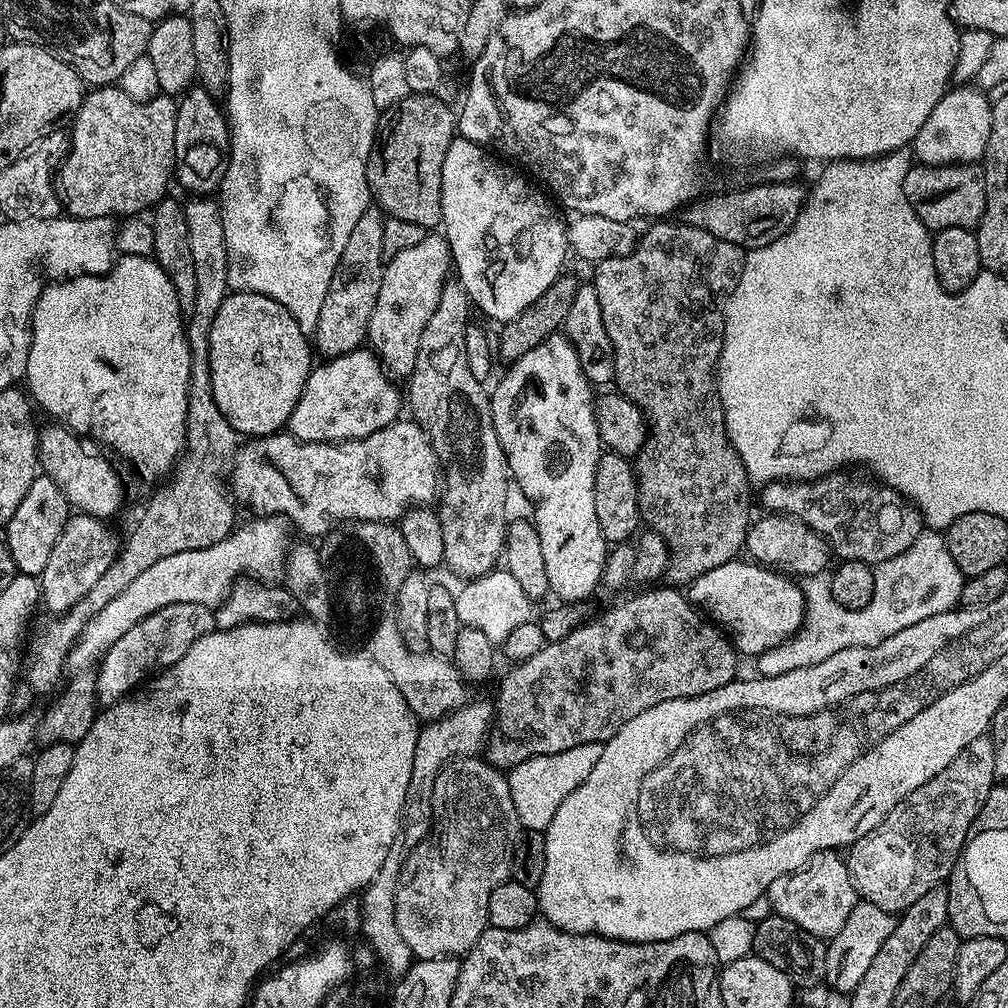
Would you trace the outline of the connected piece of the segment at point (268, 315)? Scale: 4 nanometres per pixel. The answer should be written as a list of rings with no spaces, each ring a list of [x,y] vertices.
[[[229,291],[228,297],[224,299],[218,314],[214,317],[214,326],[210,329],[210,382],[214,386],[214,402],[218,402],[218,410],[222,410],[222,414],[230,422],[230,426],[241,437],[270,436],[274,432],[281,431],[292,417],[294,406],[306,386],[306,378],[312,372],[314,367],[312,356],[314,357],[314,348],[309,337],[298,326],[298,322],[294,322],[294,318],[290,314],[290,310],[286,310],[286,306],[282,306],[278,302],[274,302],[274,298],[266,298],[262,294]]]

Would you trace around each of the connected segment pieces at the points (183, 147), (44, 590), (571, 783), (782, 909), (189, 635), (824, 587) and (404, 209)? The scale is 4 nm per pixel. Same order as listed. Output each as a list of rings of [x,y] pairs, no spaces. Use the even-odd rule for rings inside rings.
[[[193,86],[179,97],[176,105],[174,146],[176,147],[175,179],[188,194],[212,194],[228,173],[230,159],[230,125],[225,109],[213,93],[203,86]]]
[[[69,515],[62,534],[58,534],[58,542],[54,542],[54,550],[50,550],[50,559],[46,561],[46,570],[42,570],[42,574],[38,577],[40,599],[43,607],[48,607],[49,613],[63,614],[70,611],[79,600],[86,598],[86,594],[90,594],[90,590],[94,590],[94,582],[98,582],[98,578],[102,578],[102,574],[106,574],[106,570],[116,559],[118,549],[122,544],[121,537],[116,537],[104,524],[107,523],[99,516]]]
[[[583,744],[558,754],[535,756],[511,769],[507,773],[510,798],[514,798],[514,810],[518,810],[521,829],[543,832],[548,828],[550,818],[554,818],[558,806],[562,806],[562,798],[574,794],[574,790],[578,790],[578,786],[590,778],[590,770],[594,770],[594,762],[598,762],[600,750],[601,745]]]
[[[832,850],[819,852],[797,872],[774,878],[766,895],[775,915],[790,918],[790,922],[798,922],[802,930],[810,930],[810,934],[819,936],[825,942],[836,936],[842,926],[846,926],[850,912],[858,903],[845,857]]]
[[[182,602],[181,604],[171,604],[138,622],[134,630],[122,634],[114,646],[103,656],[99,663],[100,673],[94,679],[94,691],[96,699],[101,705],[107,706],[115,700],[121,700],[129,692],[140,687],[149,678],[161,673],[165,668],[173,668],[206,634],[210,634],[216,628],[216,617],[213,609],[202,606],[201,604],[191,604]]]
[[[925,530],[901,554],[875,565],[874,594],[866,606],[855,610],[842,606],[832,597],[831,575],[805,576],[802,587],[806,593],[804,621],[799,632],[778,646],[755,657],[760,676],[790,674],[790,670],[802,670],[818,662],[826,662],[830,654],[851,648],[872,648],[878,642],[886,642],[898,630],[922,622],[934,614],[955,609],[960,602],[965,577],[950,556],[943,535]]]
[[[418,92],[411,94],[398,102],[397,105],[390,106],[382,112],[382,119],[378,124],[376,133],[376,142],[372,145],[372,153],[368,159],[368,188],[372,191],[373,201],[388,216],[402,218],[405,222],[415,222],[416,225],[422,226],[425,230],[436,230],[441,227],[440,219],[442,218],[442,162],[446,162],[446,150],[450,150],[450,142],[455,140],[458,135],[458,116],[444,100],[439,100],[439,95],[430,92]]]

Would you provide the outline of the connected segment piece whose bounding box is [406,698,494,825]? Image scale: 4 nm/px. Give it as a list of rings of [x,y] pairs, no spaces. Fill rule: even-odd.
[[[469,699],[458,710],[440,720],[429,720],[421,727],[418,742],[414,746],[414,770],[410,770],[410,786],[408,787],[408,803],[406,820],[412,824],[427,825],[430,820],[430,805],[434,778],[451,762],[462,756],[479,757],[485,751],[486,741],[492,731],[494,704],[491,699]]]

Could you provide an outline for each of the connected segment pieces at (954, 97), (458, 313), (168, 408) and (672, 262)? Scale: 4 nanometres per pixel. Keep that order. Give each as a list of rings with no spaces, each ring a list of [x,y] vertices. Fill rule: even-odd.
[[[979,87],[955,88],[945,92],[910,145],[915,159],[921,164],[963,166],[983,161],[986,142],[990,142],[993,101],[987,100]]]
[[[452,278],[445,283],[438,306],[434,310],[434,314],[430,314],[430,322],[426,322],[426,330],[422,330],[422,342],[418,346],[418,354],[414,362],[414,370],[412,375],[407,377],[408,392],[406,388],[406,404],[412,407],[410,412],[411,419],[415,420],[424,433],[427,434],[429,440],[432,441],[432,448],[436,451],[436,457],[443,465],[442,472],[442,491],[438,496],[438,515],[440,517],[440,525],[442,526],[442,546],[444,547],[444,564],[452,567],[458,575],[464,576],[460,578],[471,578],[473,576],[484,576],[487,572],[493,571],[501,563],[504,554],[504,530],[506,527],[506,515],[504,516],[504,503],[508,500],[508,484],[510,488],[510,473],[508,471],[508,463],[506,462],[506,454],[502,450],[502,442],[498,442],[498,434],[494,430],[494,418],[492,417],[492,402],[489,393],[484,392],[485,385],[478,378],[474,378],[474,374],[470,374],[470,365],[466,363],[466,342],[464,335],[469,326],[470,317],[468,317],[468,308],[470,309],[470,301],[466,290],[460,285],[459,279]]]
[[[124,254],[113,263],[112,271],[104,276],[76,276],[73,280],[62,280],[58,284],[50,284],[44,289],[44,293],[40,295],[32,311],[32,341],[28,351],[26,385],[28,384],[27,391],[35,407],[39,411],[41,408],[42,411],[49,412],[53,421],[69,428],[77,436],[81,438],[89,436],[97,445],[105,449],[113,448],[122,459],[129,460],[136,467],[136,472],[140,476],[165,475],[164,477],[167,477],[175,469],[176,461],[180,459],[186,447],[190,368],[190,346],[188,345],[185,313],[178,302],[174,282],[170,282],[166,270],[162,270],[162,266],[158,266],[158,262],[151,255]]]
[[[664,218],[659,222],[649,223],[652,225],[637,239],[634,251],[625,256],[606,258],[595,265],[596,273],[590,276],[590,283],[598,294],[598,306],[602,306],[602,322],[606,326],[606,334],[614,346],[615,387],[620,395],[630,402],[634,402],[634,406],[638,406],[638,410],[642,410],[648,425],[648,436],[644,439],[640,453],[634,457],[640,518],[651,531],[657,532],[666,542],[668,547],[667,583],[672,586],[687,586],[692,583],[694,578],[702,578],[702,574],[707,574],[718,566],[726,566],[726,562],[737,559],[743,551],[745,536],[750,527],[750,519],[748,520],[750,481],[746,474],[746,466],[742,466],[742,458],[738,458],[738,450],[734,450],[734,446],[726,434],[726,418],[722,410],[720,391],[716,389],[720,355],[724,345],[724,305],[728,303],[728,297],[735,290],[738,278],[742,278],[742,266],[746,252],[745,249],[734,246],[734,242],[722,242],[722,238],[714,238],[714,234],[710,234],[698,226],[690,226],[683,222],[671,224],[672,222],[671,219]]]

